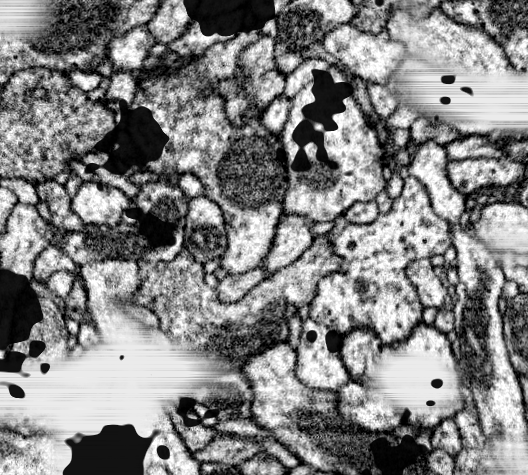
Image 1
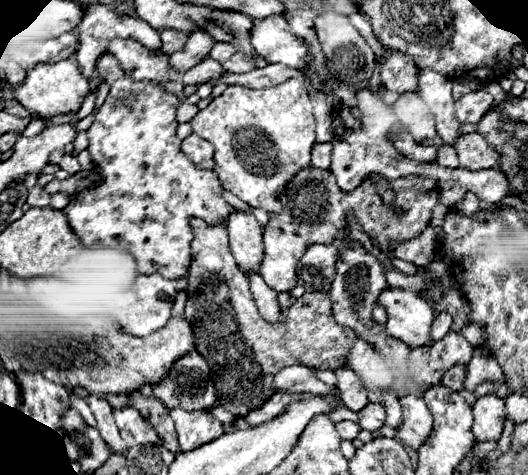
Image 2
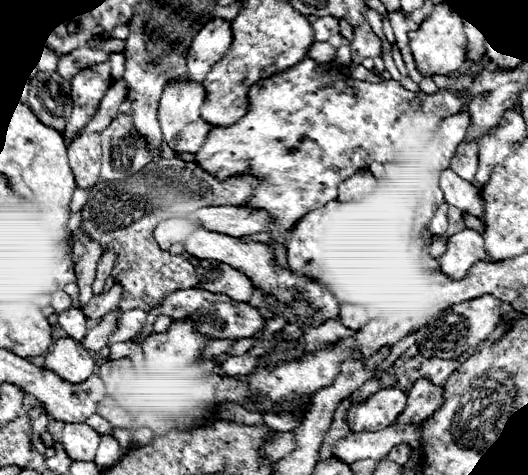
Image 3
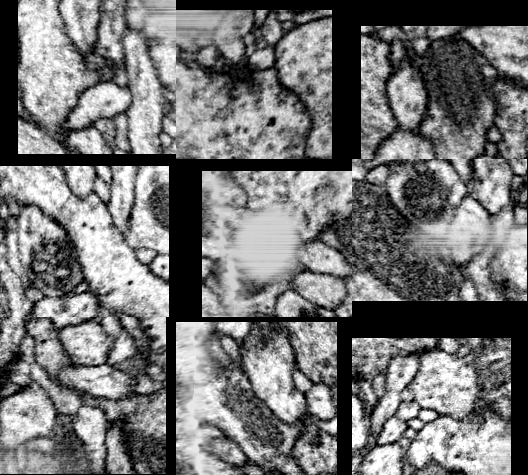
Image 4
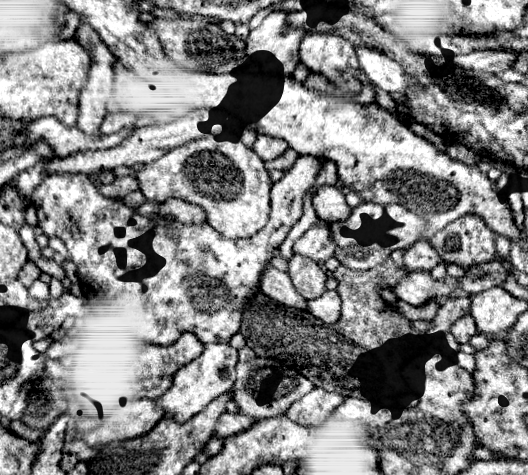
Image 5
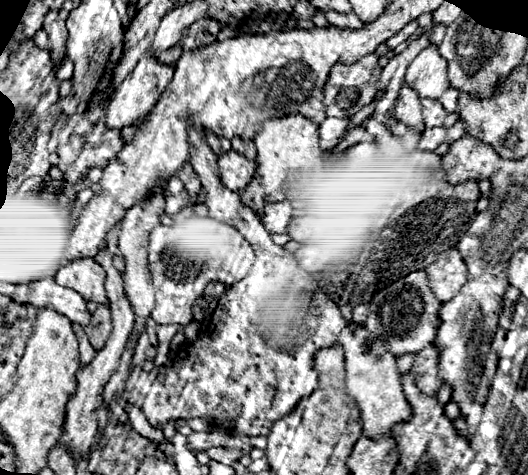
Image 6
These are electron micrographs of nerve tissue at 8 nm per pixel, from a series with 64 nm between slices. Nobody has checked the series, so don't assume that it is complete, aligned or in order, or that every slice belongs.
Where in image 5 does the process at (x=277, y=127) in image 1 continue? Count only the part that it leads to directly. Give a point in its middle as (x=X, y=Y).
(x=266, y=148)

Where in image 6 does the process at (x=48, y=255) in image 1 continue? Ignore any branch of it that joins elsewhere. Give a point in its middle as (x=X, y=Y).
(x=429, y=72)

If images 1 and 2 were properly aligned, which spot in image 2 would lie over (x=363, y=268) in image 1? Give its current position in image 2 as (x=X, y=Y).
(x=156, y=201)

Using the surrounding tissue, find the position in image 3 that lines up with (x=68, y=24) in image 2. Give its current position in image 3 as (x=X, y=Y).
(x=498, y=66)

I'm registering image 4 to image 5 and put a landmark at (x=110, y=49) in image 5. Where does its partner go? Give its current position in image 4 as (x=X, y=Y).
(x=55, y=134)

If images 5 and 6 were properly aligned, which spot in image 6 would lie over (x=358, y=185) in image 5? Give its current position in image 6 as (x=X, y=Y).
(x=238, y=128)

